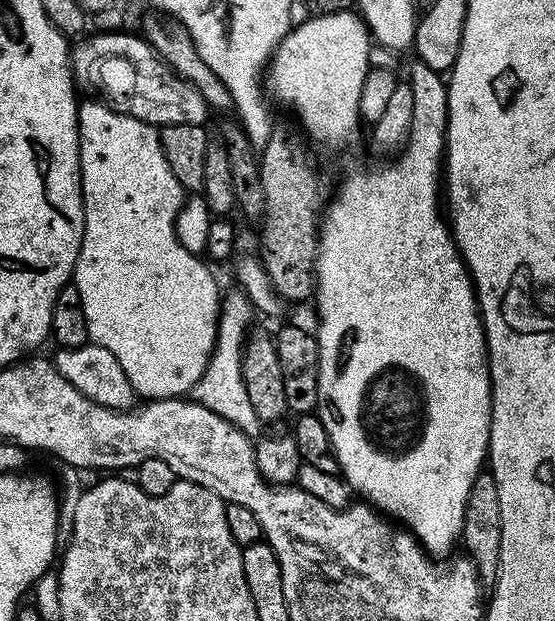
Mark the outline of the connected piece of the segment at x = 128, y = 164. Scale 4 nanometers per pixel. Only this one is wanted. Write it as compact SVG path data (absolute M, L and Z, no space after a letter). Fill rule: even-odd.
M85 100L79 102L79 163L81 164L85 224L83 225L81 252L75 261L73 275L73 285L77 288L85 312L87 336L94 345L109 348L109 352L113 352L113 356L117 356L117 364L121 364L121 368L125 368L125 376L129 376L131 386L140 399L154 400L187 396L194 391L197 380L201 380L211 359L211 353L215 350L215 337L219 331L219 315L221 313L221 289L219 290L214 276L211 275L210 268L212 269L212 267L200 255L186 251L178 243L175 221L185 201L185 191L183 185L177 180L177 176L173 176L172 170L169 169L169 160L165 160L159 139L159 130L150 126L148 122L138 122L135 118L118 114L111 109L110 105L104 104L102 101L91 101L95 102L85 102Z

